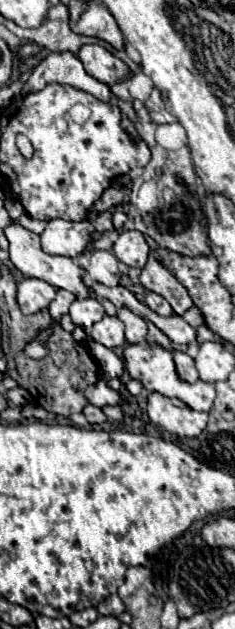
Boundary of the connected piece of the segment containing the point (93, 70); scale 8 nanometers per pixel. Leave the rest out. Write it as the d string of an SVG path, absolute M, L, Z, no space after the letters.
M86 44L80 48L78 58L82 60L82 64L90 76L94 76L96 80L100 80L108 86L114 86L122 80L132 78L132 70L104 46Z

